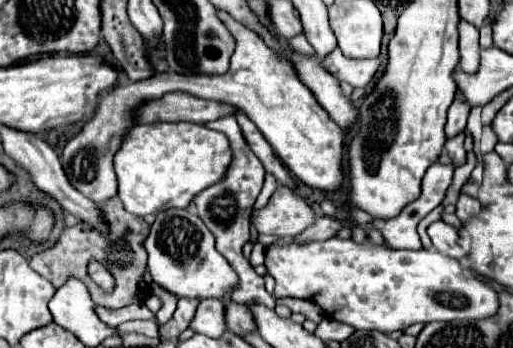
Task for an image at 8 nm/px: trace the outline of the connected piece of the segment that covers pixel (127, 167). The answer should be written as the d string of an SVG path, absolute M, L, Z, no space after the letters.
M197 123L137 125L115 155L119 199L133 215L145 217L168 207L187 209L197 193L221 181L233 161L229 139Z

